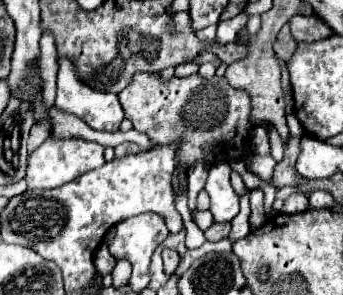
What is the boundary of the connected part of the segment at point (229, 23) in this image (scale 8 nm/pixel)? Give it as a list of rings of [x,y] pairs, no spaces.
[[[239,14],[232,19],[219,22],[216,37],[225,37],[225,44],[235,42],[237,34],[246,28],[248,18],[248,14]]]

